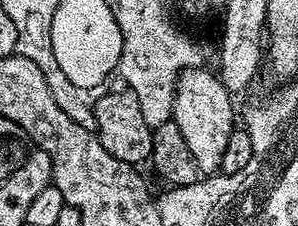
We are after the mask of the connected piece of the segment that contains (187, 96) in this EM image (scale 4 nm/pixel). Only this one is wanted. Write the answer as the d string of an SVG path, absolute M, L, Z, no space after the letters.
M192 67L183 71L176 83L171 122L182 129L182 137L190 148L190 153L194 153L194 161L198 161L201 176L215 175L220 171L226 145L230 145L230 137L237 130L232 99L233 96L222 85L219 74L212 72L211 75L204 67Z

